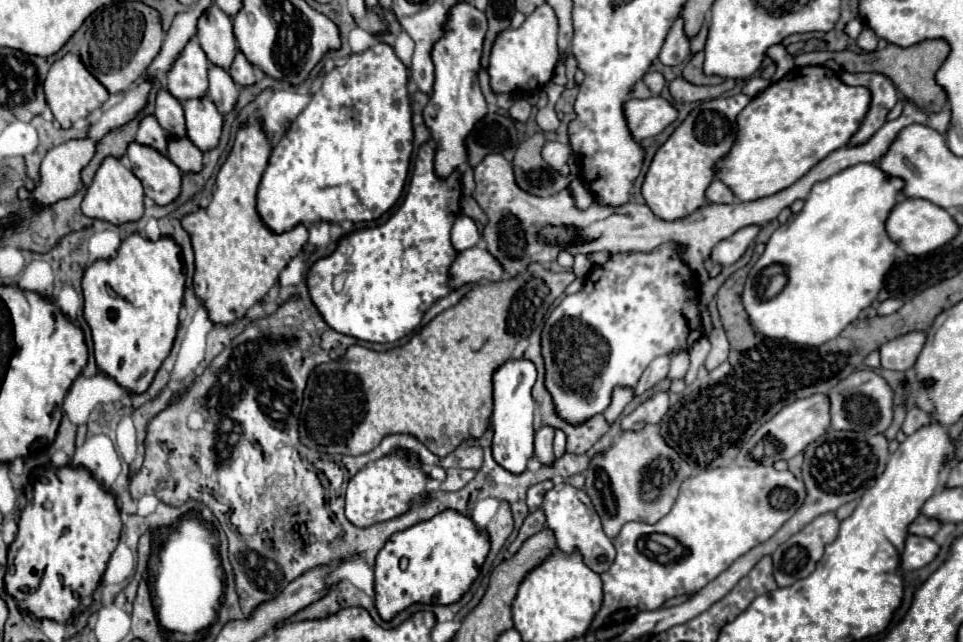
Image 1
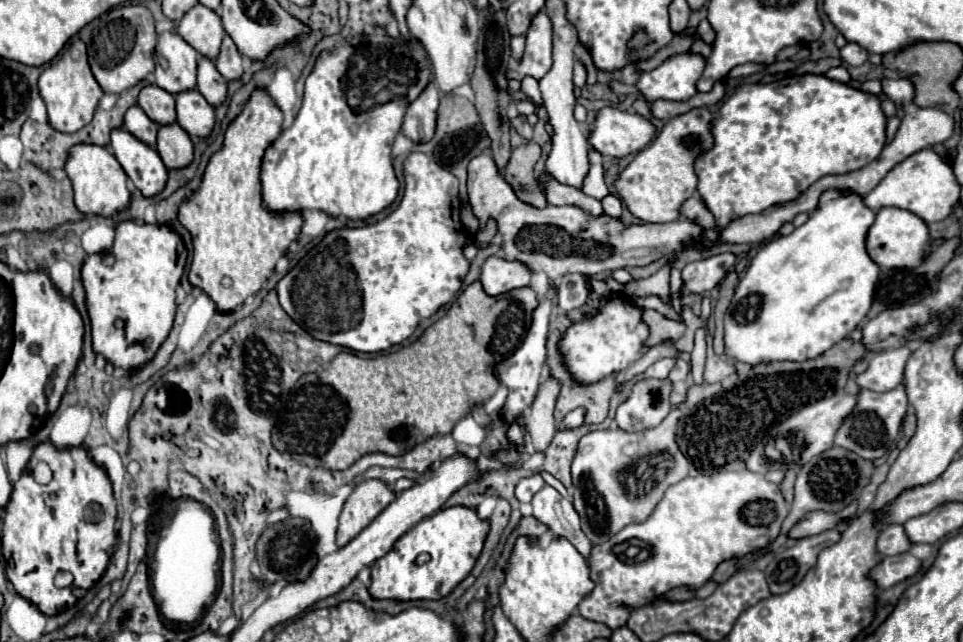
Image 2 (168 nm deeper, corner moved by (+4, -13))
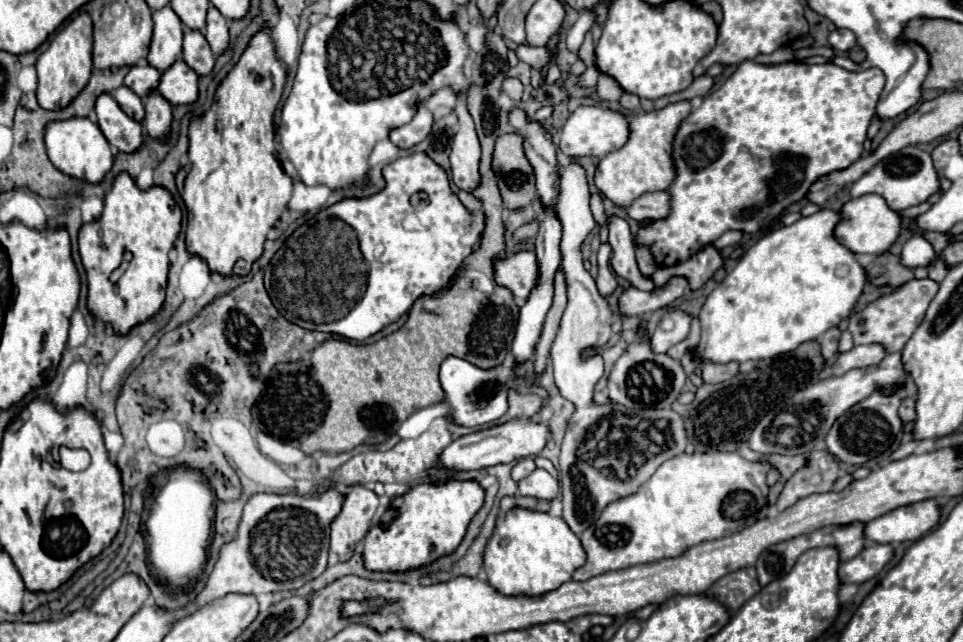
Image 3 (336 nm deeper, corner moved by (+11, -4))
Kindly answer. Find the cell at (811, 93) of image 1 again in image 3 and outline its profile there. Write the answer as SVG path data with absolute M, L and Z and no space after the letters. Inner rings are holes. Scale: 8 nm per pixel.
M744 60L736 72L712 94L708 94L702 104L698 108L692 108L692 112L688 114L686 120L682 120L674 142L672 142L672 160L674 160L674 168L676 168L676 180L672 182L672 188L668 188L670 194L670 210L668 216L654 220L650 224L640 224L634 244L642 244L648 246L654 258L654 264L658 268L666 268L666 266L676 266L686 262L692 254L696 254L698 250L702 250L704 246L712 244L714 240L718 240L726 230L740 230L740 232L758 232L770 224L774 224L776 220L780 220L780 216L796 202L804 200L810 186L822 178L828 176L836 170L844 170L850 164L854 164L860 156L862 156L862 144L866 140L866 130L870 126L870 120L876 116L876 102L882 94L884 88L884 74L880 72L880 68L868 68L868 70L858 70L858 72L850 72L844 70L832 62L828 64L804 64L804 62L784 62L784 64L758 64L754 60Z

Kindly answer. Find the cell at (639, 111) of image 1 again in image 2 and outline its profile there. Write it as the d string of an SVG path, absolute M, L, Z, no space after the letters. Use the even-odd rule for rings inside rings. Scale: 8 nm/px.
M603 107L597 115L595 131L589 135L591 147L611 157L639 153L655 137L655 125L639 113Z

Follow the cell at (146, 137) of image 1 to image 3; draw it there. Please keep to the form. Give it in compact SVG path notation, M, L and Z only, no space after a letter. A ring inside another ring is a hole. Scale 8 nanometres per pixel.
M120 86L116 88L116 92L112 92L112 96L116 98L116 102L120 104L120 108L136 122L144 120L144 102L140 96L136 96L128 86Z

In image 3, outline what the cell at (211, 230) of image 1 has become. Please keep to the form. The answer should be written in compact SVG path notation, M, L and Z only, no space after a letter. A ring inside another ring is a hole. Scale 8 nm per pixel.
M264 28L252 36L236 66L220 82L214 104L202 116L194 116L190 120L190 164L186 166L186 182L182 192L184 204L188 208L186 248L188 252L204 258L212 272L230 276L238 258L248 264L244 270L250 272L250 264L262 254L266 234L282 216L282 210L288 206L292 196L292 178L282 170L278 152L274 148L272 124L276 104L284 90L284 80L286 64L276 56L272 30Z

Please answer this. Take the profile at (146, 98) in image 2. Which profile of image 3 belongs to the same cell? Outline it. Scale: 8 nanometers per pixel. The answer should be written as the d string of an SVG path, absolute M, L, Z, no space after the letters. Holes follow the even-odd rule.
M150 64L148 66L132 66L124 78L124 84L134 90L140 98L148 96L152 90L156 90L158 86L158 80L160 80L160 70L152 68Z

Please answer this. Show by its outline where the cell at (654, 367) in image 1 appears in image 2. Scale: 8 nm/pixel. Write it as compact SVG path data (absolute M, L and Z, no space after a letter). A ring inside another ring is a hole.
M661 359L661 361L657 361L657 363L653 363L645 373L643 373L643 377L655 377L655 379L667 379L667 375L669 375L669 371L673 369L673 365L675 365L675 359Z

